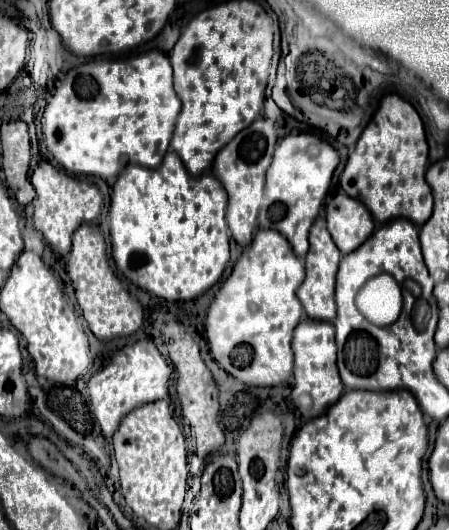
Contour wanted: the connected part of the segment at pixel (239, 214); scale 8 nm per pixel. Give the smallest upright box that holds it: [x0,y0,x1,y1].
[215,116,277,246]

